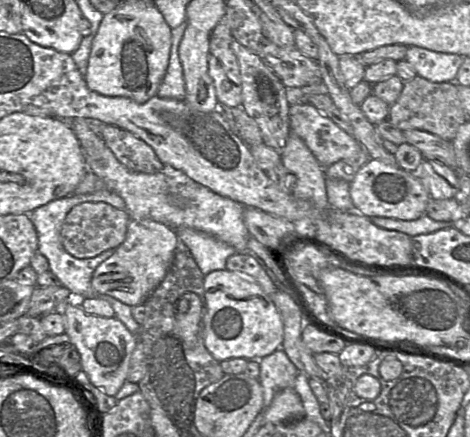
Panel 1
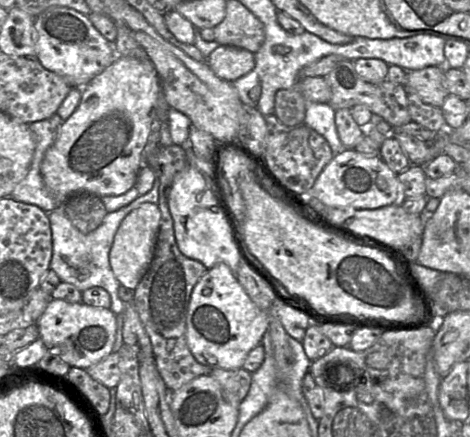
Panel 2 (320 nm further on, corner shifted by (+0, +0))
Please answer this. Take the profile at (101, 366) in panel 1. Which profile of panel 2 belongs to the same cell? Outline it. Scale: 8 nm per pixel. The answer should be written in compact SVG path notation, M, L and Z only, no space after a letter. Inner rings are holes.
M52 298L36 325L45 346L58 348L57 355L71 367L87 369L107 357L113 350L117 329L116 315L110 308L71 303Z

